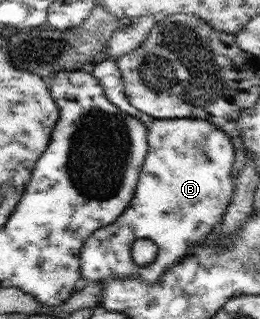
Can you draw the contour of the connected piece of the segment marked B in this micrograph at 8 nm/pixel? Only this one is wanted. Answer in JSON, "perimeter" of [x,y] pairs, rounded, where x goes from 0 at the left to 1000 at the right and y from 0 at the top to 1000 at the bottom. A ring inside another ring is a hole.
{"perimeter":[[[415,182],[388,197],[369,201],[354,235],[362,235],[362,241],[377,248],[377,257],[392,263],[408,310],[415,310],[423,323],[438,326],[438,332],[454,335],[469,351],[488,354],[508,367],[527,367],[546,386],[554,386],[554,392],[562,392],[562,408],[569,408],[565,448],[573,464],[558,492],[554,517],[542,524],[535,542],[515,611],[508,627],[496,633],[492,649],[485,649],[485,658],[462,671],[462,680],[454,680],[438,699],[419,699],[400,712],[362,721],[358,734],[346,737],[342,746],[331,746],[331,755],[319,762],[304,799],[312,868],[338,875],[342,881],[392,881],[400,875],[431,875],[435,868],[477,875],[481,868],[496,868],[496,862],[535,862],[535,868],[554,881],[565,881],[565,887],[600,887],[658,837],[669,837],[673,824],[688,828],[696,812],[712,809],[712,799],[719,799],[727,781],[735,781],[742,768],[758,768],[765,755],[781,755],[781,749],[819,724],[819,718],[846,699],[854,671],[873,661],[885,624],[900,611],[908,586],[904,558],[888,545],[896,511],[904,508],[904,461],[896,458],[885,429],[862,411],[838,404],[838,398],[831,398],[831,392],[812,379],[754,370],[608,373],[581,361],[562,361],[562,354],[535,348],[523,335],[512,335],[485,307],[469,229],[450,210],[450,197],[438,185]]]}

